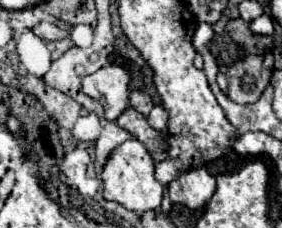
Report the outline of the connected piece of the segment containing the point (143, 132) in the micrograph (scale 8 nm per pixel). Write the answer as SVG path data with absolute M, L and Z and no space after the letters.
M133 107L125 109L125 111L117 117L117 125L119 125L121 129L125 129L131 137L135 137L137 141L141 141L141 143L147 147L147 151L149 151L149 155L153 157L155 163L159 163L159 161L163 161L163 159L167 157L161 135L159 135L159 133L147 123L147 119L145 119L139 111L135 111Z

